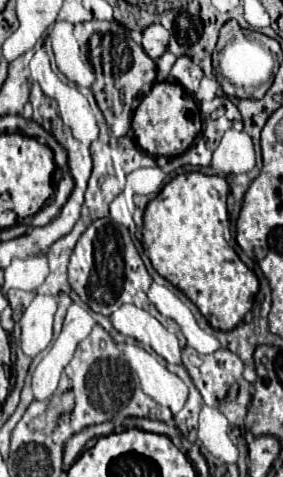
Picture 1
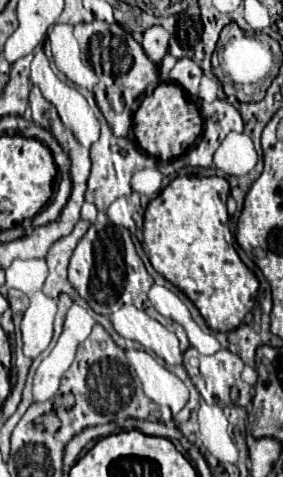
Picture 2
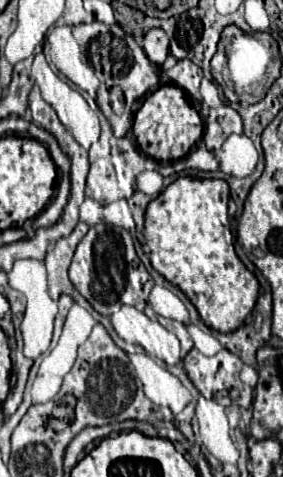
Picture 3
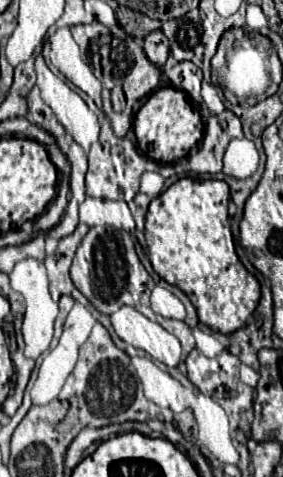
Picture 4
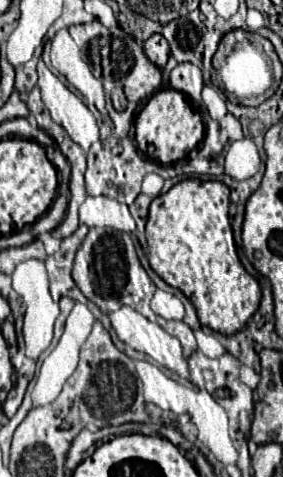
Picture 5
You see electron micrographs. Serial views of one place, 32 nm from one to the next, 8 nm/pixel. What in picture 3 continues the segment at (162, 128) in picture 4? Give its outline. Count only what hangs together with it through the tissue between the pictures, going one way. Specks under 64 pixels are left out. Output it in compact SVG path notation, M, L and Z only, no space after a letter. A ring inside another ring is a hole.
M172 84L160 86L156 92L152 92L140 110L134 116L134 134L140 150L154 158L156 162L172 162L178 158L184 158L190 148L200 140L204 124L198 114L198 110L190 104L186 92L182 88L176 88Z

